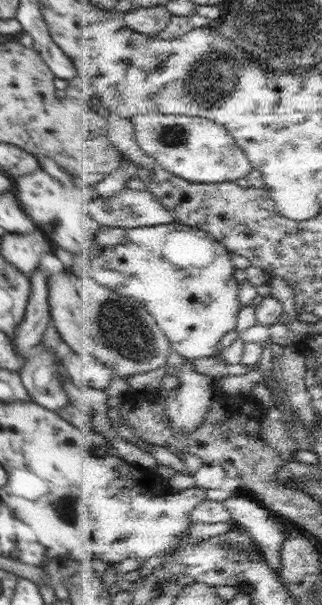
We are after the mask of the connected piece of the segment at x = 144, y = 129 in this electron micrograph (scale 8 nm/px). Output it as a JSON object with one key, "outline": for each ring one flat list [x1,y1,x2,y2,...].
{"outline":[[152,112,133,117,131,121,135,124,136,138,138,138,144,152,165,165,171,173,184,177,190,182,202,184,234,182,245,177,248,179,255,170,253,161,246,154,246,151,238,145,237,139,233,137,230,129,216,120,200,116,172,116,163,112]]}

